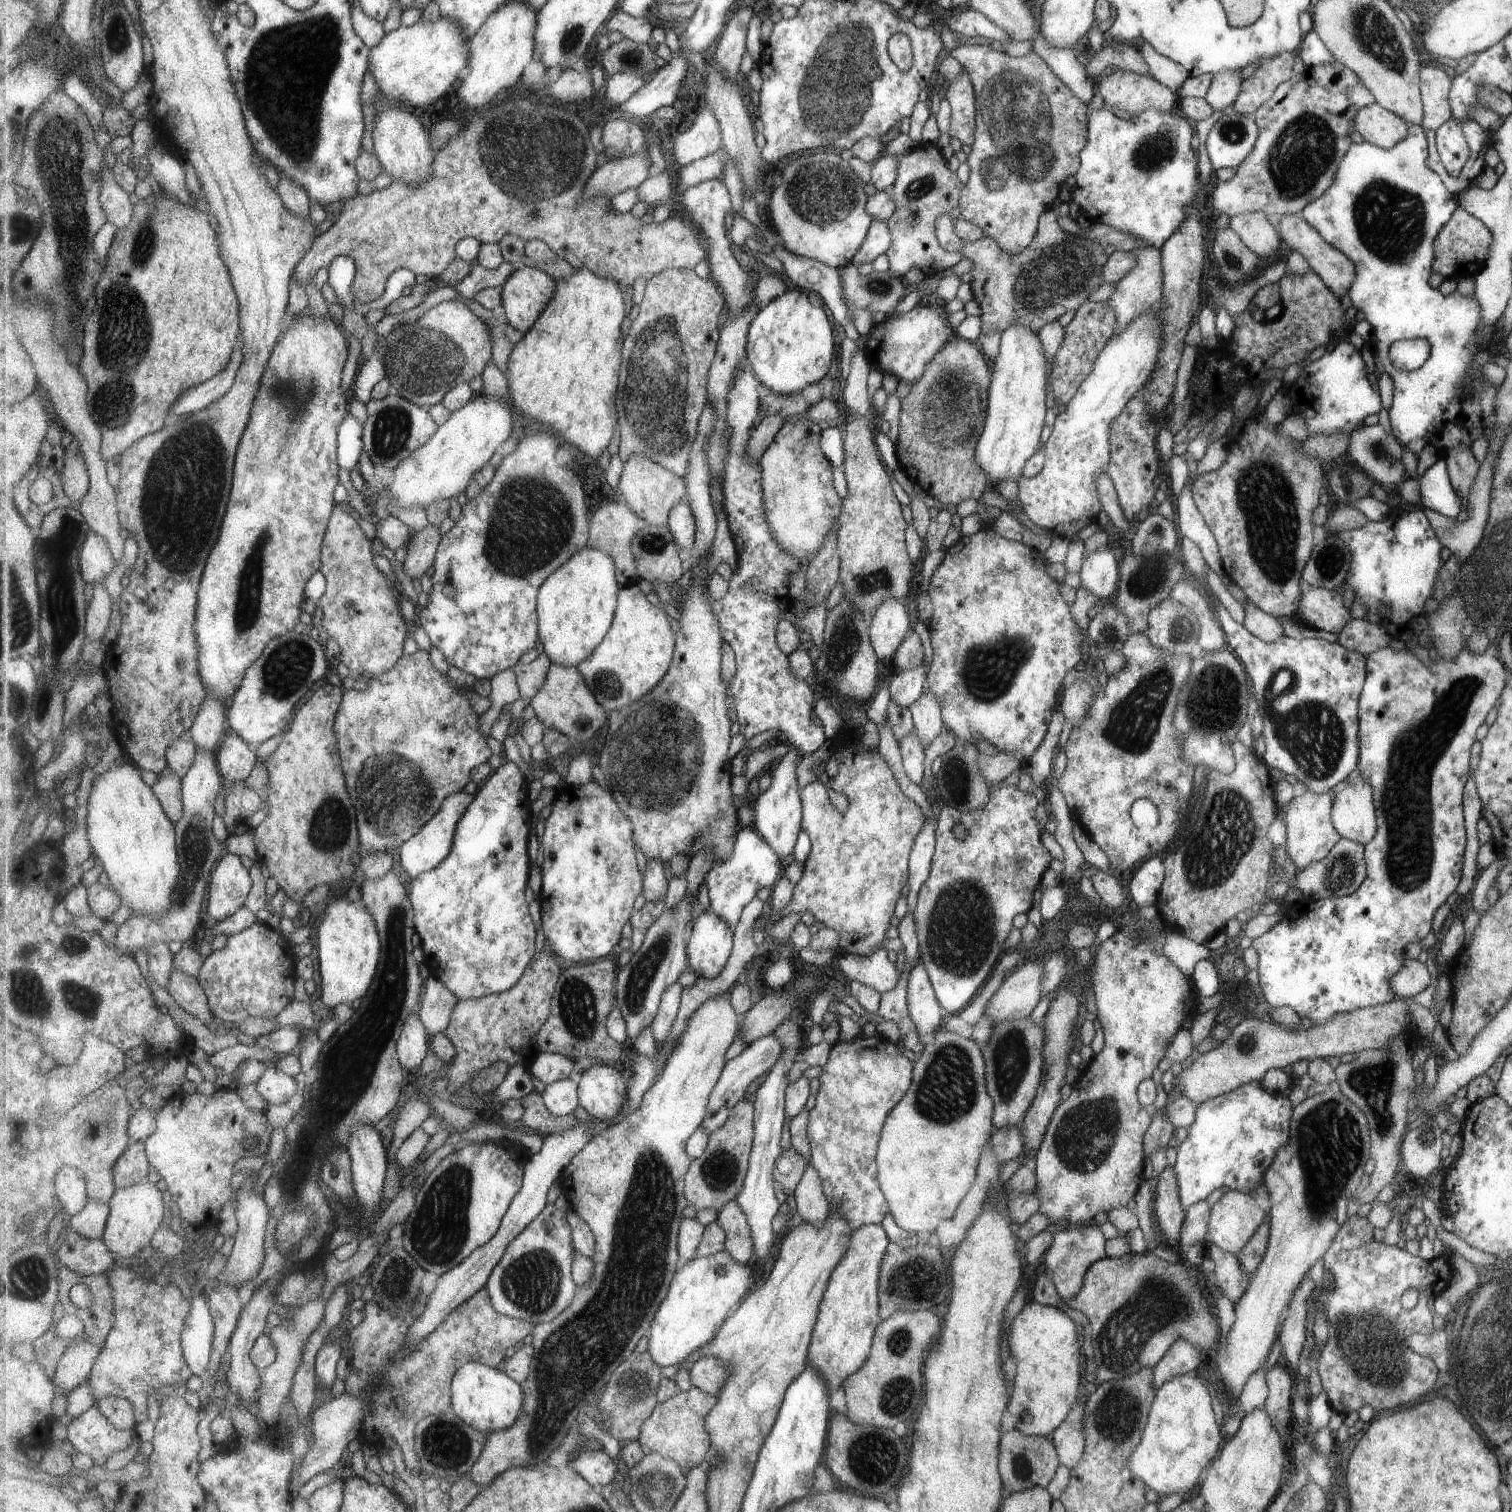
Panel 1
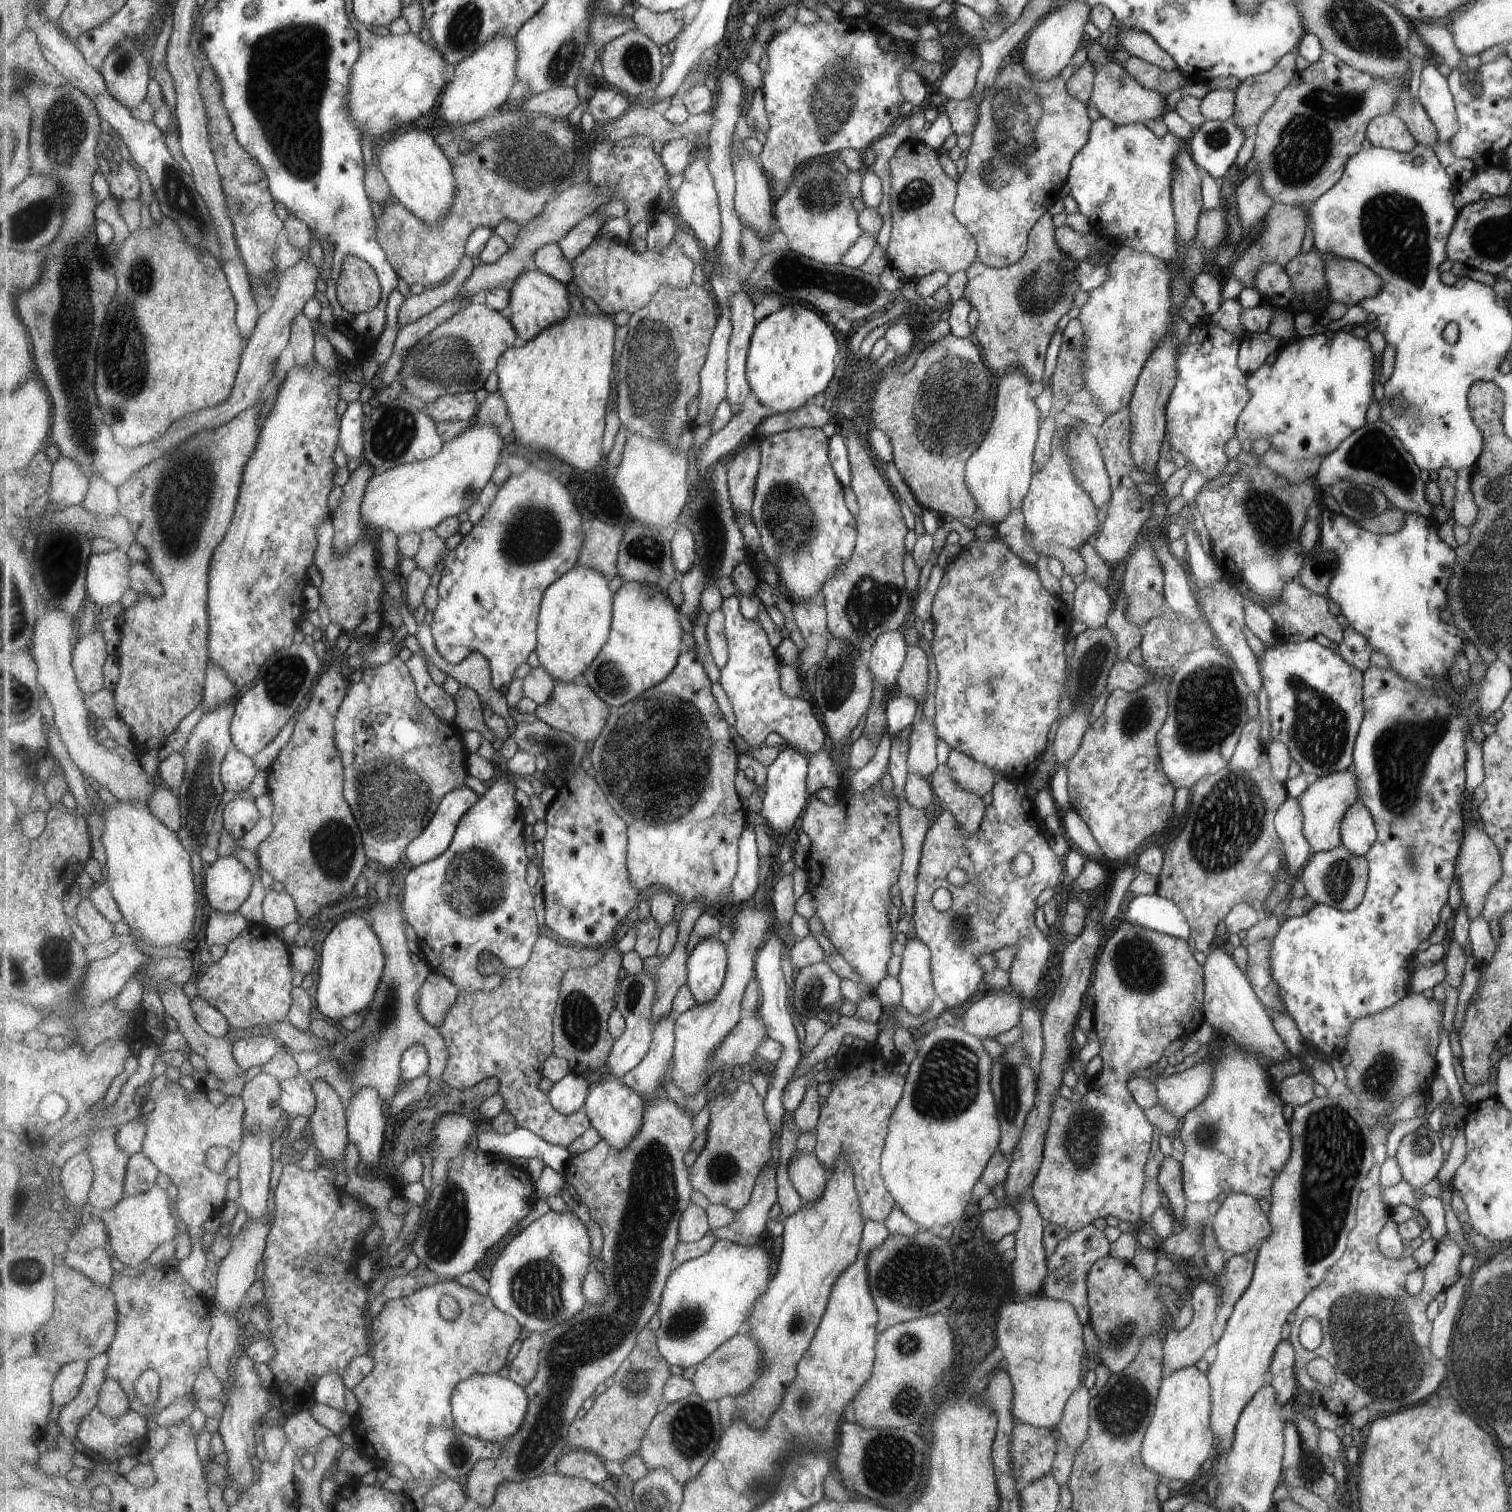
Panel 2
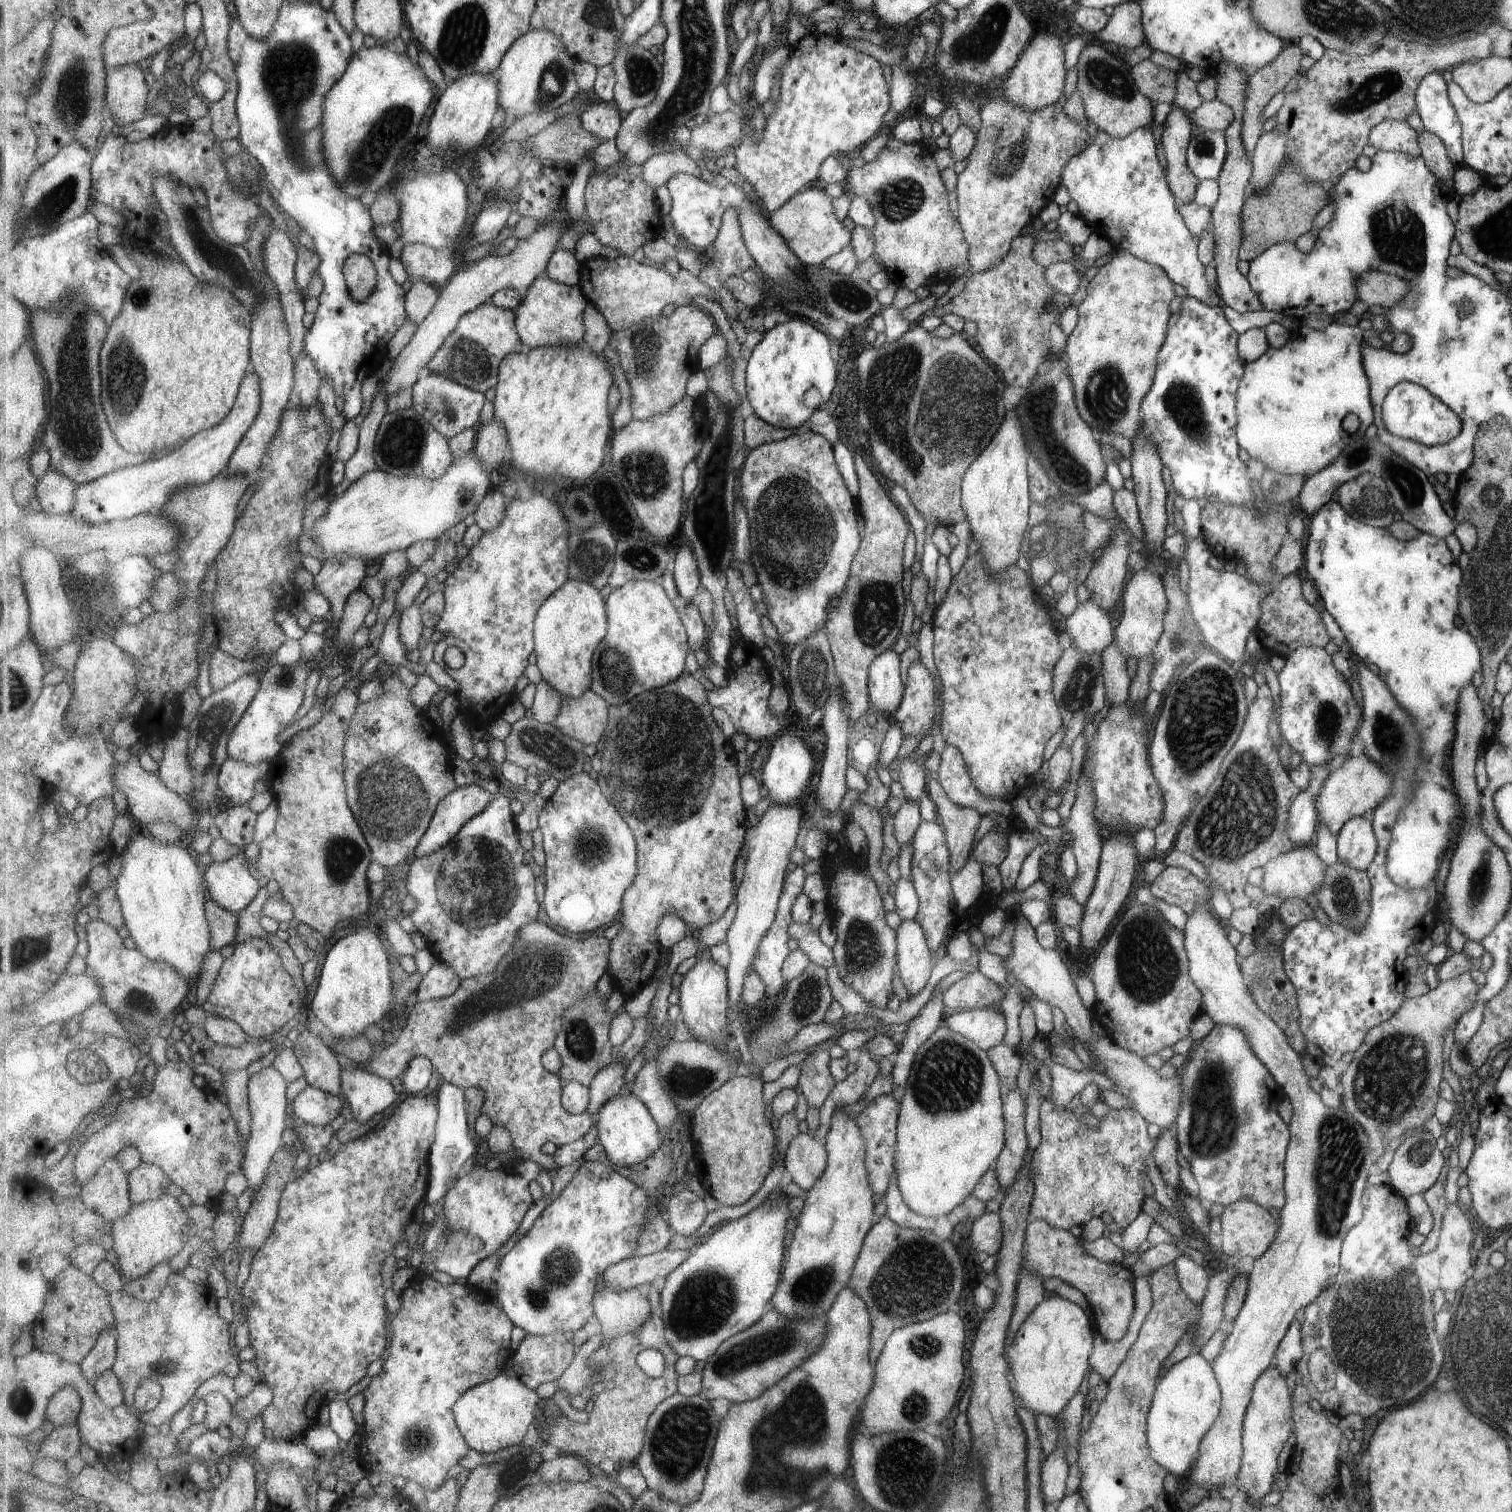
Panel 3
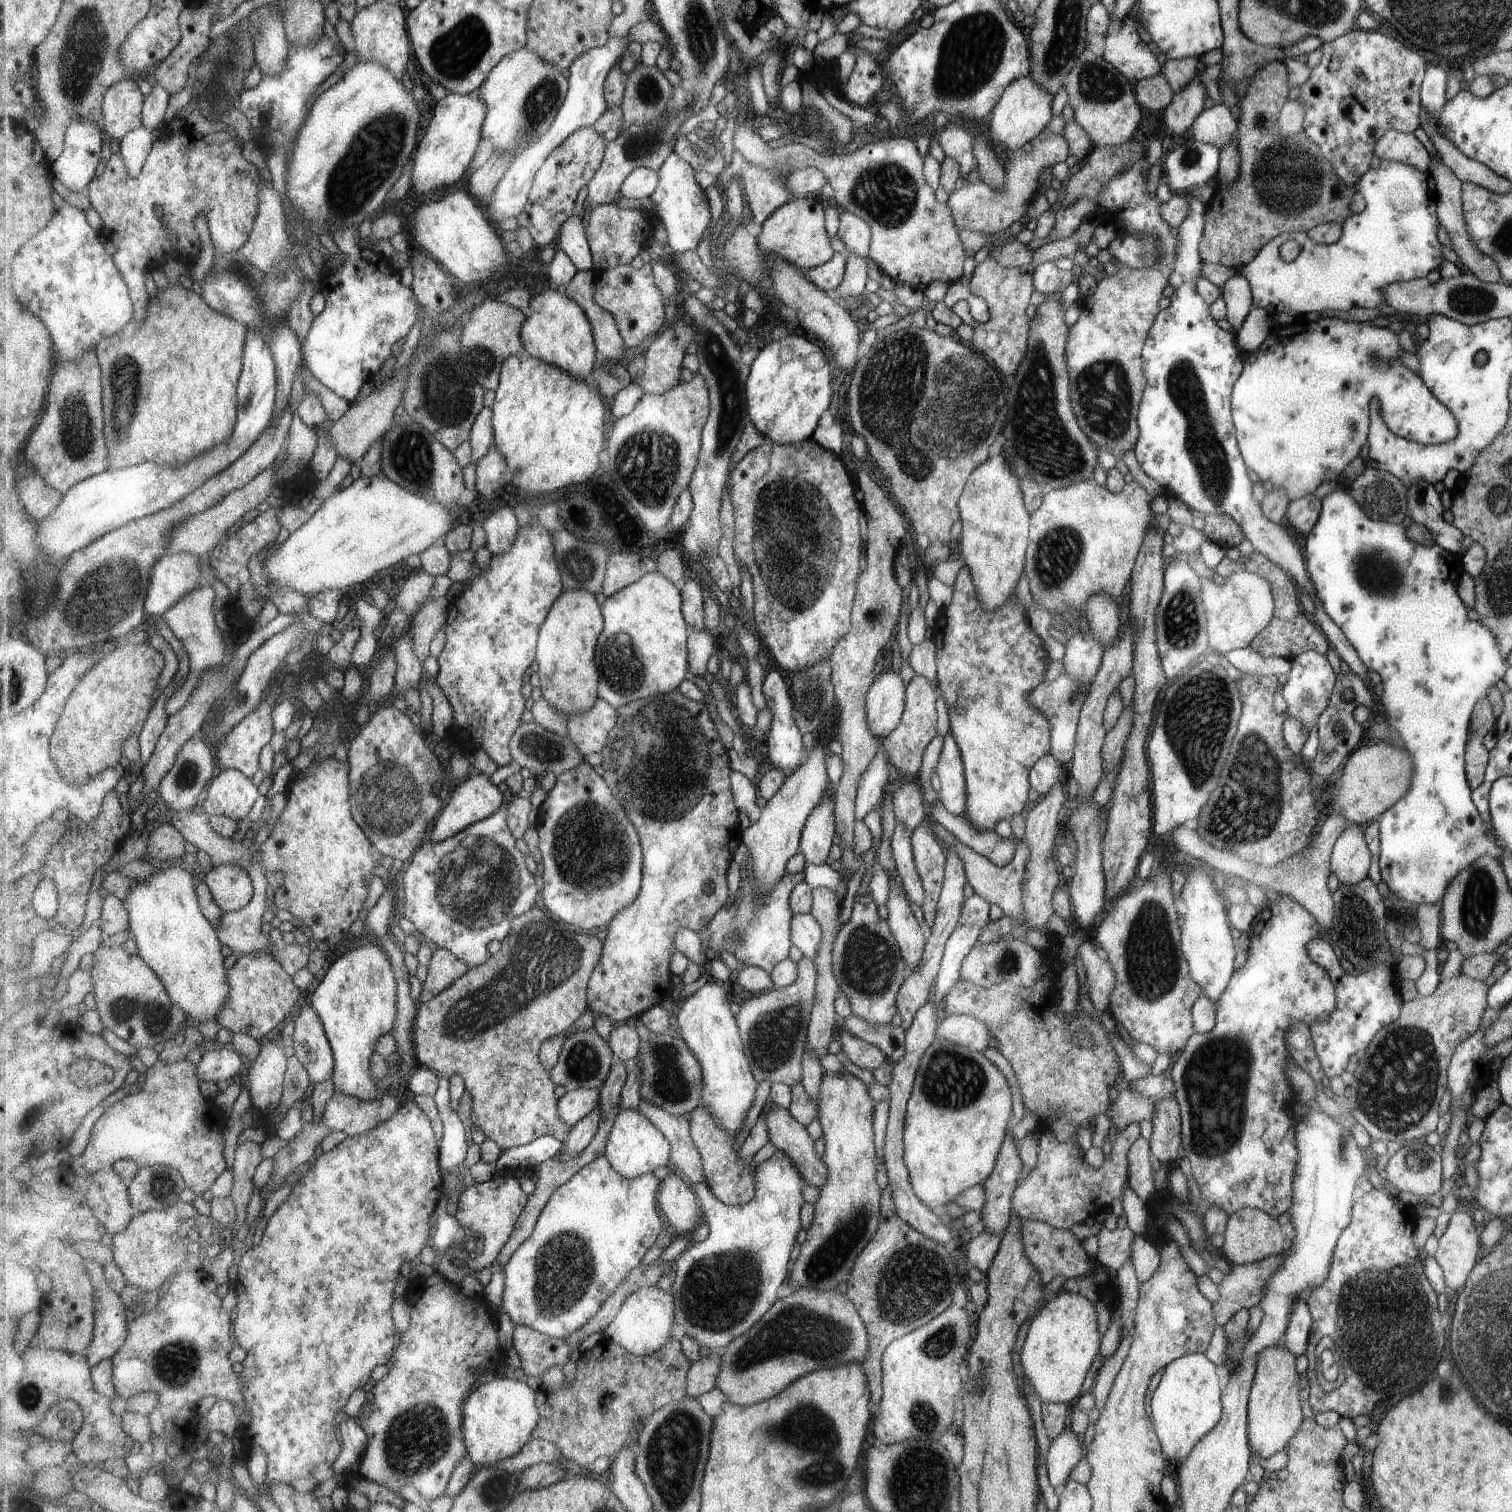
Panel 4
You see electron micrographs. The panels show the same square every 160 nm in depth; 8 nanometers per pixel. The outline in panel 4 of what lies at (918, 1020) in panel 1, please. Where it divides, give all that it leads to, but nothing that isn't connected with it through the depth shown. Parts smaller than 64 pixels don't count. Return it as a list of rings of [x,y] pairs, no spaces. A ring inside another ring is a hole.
[[[889,881],[889,898],[887,898],[886,908],[888,909],[886,923],[889,924],[889,930],[895,934],[905,966],[909,970],[913,970],[913,968],[917,968],[917,964],[923,956],[925,940],[917,920],[905,900],[903,890],[895,882]]]

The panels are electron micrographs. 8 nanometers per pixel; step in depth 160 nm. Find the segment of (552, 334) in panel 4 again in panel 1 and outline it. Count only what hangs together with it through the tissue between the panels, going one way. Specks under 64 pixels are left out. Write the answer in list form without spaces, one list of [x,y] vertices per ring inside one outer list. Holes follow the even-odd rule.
[[[533,267],[515,270],[502,289],[502,306],[508,322],[527,334],[536,326],[555,290],[557,283],[547,272]]]

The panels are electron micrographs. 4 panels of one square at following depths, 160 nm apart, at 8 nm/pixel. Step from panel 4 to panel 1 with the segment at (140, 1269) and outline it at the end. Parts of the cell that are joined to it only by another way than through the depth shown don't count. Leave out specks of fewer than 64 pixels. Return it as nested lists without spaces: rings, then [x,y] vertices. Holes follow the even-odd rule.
[[[147,1180],[126,1188],[116,1188],[110,1201],[110,1216],[103,1234],[109,1250],[117,1258],[131,1259],[133,1256],[140,1256],[145,1246],[152,1245],[153,1234],[157,1233],[161,1222],[166,1220],[168,1199],[167,1193],[161,1192],[155,1183]]]

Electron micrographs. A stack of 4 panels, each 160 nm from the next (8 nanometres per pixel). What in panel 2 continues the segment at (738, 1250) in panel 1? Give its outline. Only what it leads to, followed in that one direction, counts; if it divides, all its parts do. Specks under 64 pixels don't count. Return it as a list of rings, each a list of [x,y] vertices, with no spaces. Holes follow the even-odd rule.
[[[777,1156],[767,1164],[758,1177],[756,1189],[749,1204],[737,1211],[737,1218],[717,1230],[714,1230],[719,1239],[729,1240],[743,1246],[755,1246],[759,1237],[766,1235],[769,1212],[778,1202]]]

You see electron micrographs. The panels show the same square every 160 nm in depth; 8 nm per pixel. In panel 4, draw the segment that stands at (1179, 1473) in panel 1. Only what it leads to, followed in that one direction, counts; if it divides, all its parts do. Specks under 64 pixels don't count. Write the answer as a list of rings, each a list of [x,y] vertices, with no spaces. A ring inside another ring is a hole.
[[[1200,1353],[1182,1355],[1164,1367],[1157,1388],[1150,1395],[1149,1416],[1161,1450],[1169,1461],[1176,1464],[1184,1461],[1196,1443],[1216,1426],[1221,1410],[1218,1373],[1215,1366]]]

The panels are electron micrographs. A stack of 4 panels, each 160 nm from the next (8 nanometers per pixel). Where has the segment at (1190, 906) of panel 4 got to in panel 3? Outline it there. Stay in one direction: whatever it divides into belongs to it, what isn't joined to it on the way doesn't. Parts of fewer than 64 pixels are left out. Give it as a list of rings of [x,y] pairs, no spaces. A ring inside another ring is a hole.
[[[1205,903],[1197,905],[1196,909],[1193,909],[1193,912],[1187,917],[1185,926],[1181,931],[1184,934],[1184,947],[1188,955],[1188,975],[1192,979],[1193,984],[1197,987],[1197,990],[1200,990],[1200,993],[1204,994],[1203,1007],[1205,1014],[1208,1014],[1208,1017],[1213,1019],[1215,1025],[1235,1025],[1242,1030],[1242,1033],[1245,1034],[1247,1042],[1249,1043],[1249,1046],[1252,1048],[1253,1052],[1257,1055],[1257,1058],[1260,1058],[1263,1061],[1263,1065],[1267,1068],[1267,1071],[1269,1074],[1271,1074],[1271,1077],[1273,1080],[1275,1080],[1275,1083],[1281,1085],[1281,1090],[1285,1091],[1285,1094],[1290,1102],[1292,1112],[1289,1122],[1289,1154],[1285,1153],[1285,1202],[1284,1206],[1279,1210],[1280,1230],[1277,1232],[1273,1244],[1268,1246],[1268,1249],[1265,1250],[1260,1257],[1257,1257],[1254,1260],[1251,1271],[1247,1276],[1248,1281],[1246,1282],[1247,1288],[1244,1304],[1241,1305],[1238,1316],[1233,1319],[1232,1329],[1228,1332],[1227,1338],[1224,1338],[1220,1353],[1213,1360],[1213,1370],[1216,1372],[1217,1382],[1220,1383],[1221,1387],[1221,1410],[1216,1417],[1214,1424],[1208,1429],[1208,1432],[1204,1434],[1204,1438],[1199,1444],[1199,1449],[1197,1449],[1197,1458],[1193,1463],[1193,1470],[1190,1470],[1190,1474],[1187,1478],[1191,1484],[1195,1483],[1197,1486],[1212,1493],[1215,1492],[1215,1489],[1218,1489],[1221,1486],[1221,1482],[1223,1482],[1225,1478],[1231,1478],[1231,1476],[1235,1476],[1235,1474],[1237,1474],[1240,1470],[1243,1452],[1243,1418],[1244,1413],[1247,1412],[1245,1410],[1245,1406],[1248,1406],[1249,1398],[1252,1398],[1253,1383],[1257,1380],[1257,1378],[1259,1378],[1260,1374],[1263,1373],[1265,1369],[1273,1365],[1273,1361],[1275,1359],[1273,1354],[1276,1352],[1277,1345],[1279,1345],[1281,1340],[1283,1340],[1287,1326],[1292,1324],[1291,1320],[1293,1320],[1295,1312],[1299,1310],[1299,1306],[1307,1306],[1317,1296],[1317,1294],[1331,1284],[1332,1277],[1335,1277],[1340,1270],[1340,1246],[1343,1244],[1344,1236],[1348,1233],[1348,1230],[1351,1229],[1353,1225],[1356,1225],[1363,1216],[1363,1207],[1361,1206],[1361,1202],[1359,1202],[1359,1198],[1362,1197],[1361,1192],[1364,1192],[1363,1186],[1365,1186],[1365,1177],[1373,1169],[1372,1164],[1375,1160],[1375,1155],[1370,1149],[1368,1136],[1365,1134],[1365,1131],[1359,1126],[1359,1124],[1357,1124],[1357,1121],[1342,1108],[1330,1109],[1323,1105],[1323,1103],[1321,1103],[1321,1099],[1319,1099],[1319,1093],[1313,1091],[1309,1086],[1309,1076],[1307,1076],[1306,1072],[1304,1071],[1302,1060],[1299,1054],[1297,1054],[1297,1052],[1289,1046],[1289,1043],[1280,1027],[1278,1027],[1274,1020],[1270,1019],[1268,1015],[1266,1015],[1252,999],[1246,982],[1243,982],[1244,977],[1242,974],[1239,974],[1237,962],[1235,962],[1235,950],[1233,950],[1233,946],[1229,944],[1229,940],[1225,938],[1225,932],[1221,930],[1219,922],[1217,922],[1217,920],[1211,916],[1211,912],[1209,912],[1209,908],[1205,906]]]

